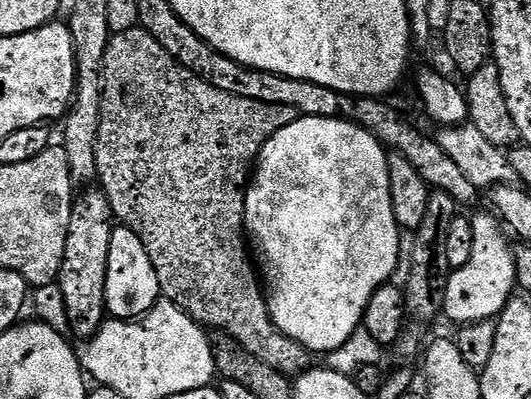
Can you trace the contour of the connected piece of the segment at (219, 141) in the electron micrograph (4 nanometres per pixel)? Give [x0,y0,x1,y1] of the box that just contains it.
[95,27,314,379]

